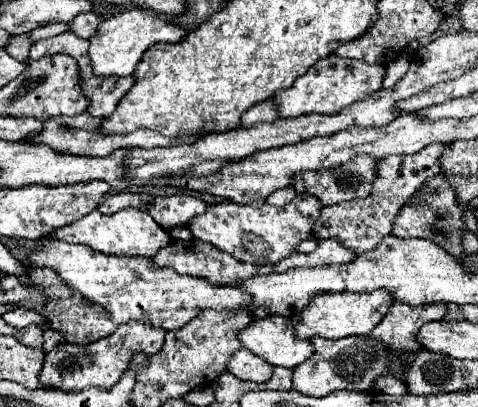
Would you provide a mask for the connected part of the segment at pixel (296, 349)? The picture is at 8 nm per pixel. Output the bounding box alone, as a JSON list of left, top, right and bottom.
[236,316,312,368]

